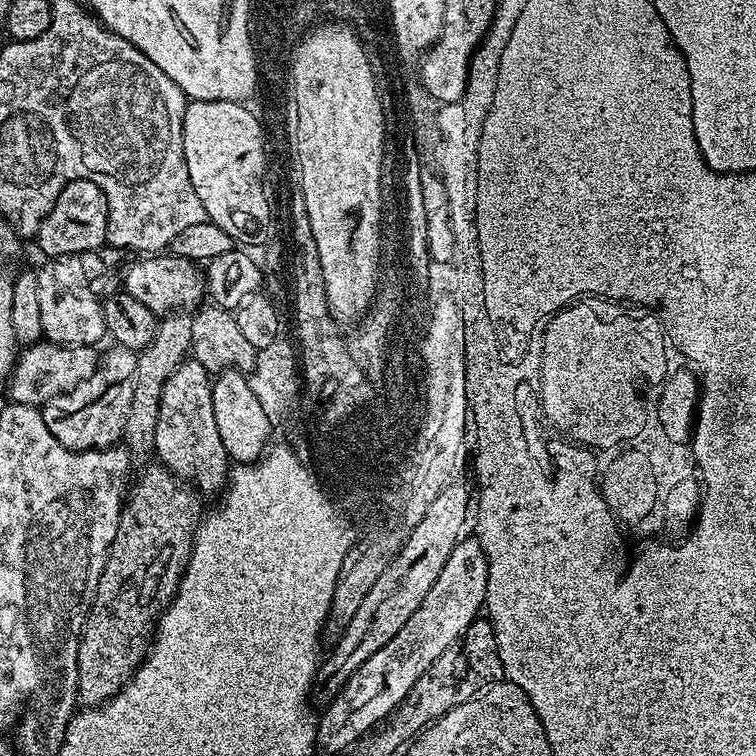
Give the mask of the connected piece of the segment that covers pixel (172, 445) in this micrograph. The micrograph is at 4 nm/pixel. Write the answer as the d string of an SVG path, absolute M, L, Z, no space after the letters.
M191 358L184 361L178 366L178 370L174 370L174 374L170 374L170 378L166 378L166 386L162 386L162 402L158 406L158 430L154 434L154 446L156 447L154 456L159 463L163 464L173 476L181 481L187 482L197 493L216 492L219 493L225 487L228 474L230 471L230 457L226 446L222 446L222 438L218 434L218 422L214 422L214 398L212 397L212 380L210 373L204 369L202 362Z

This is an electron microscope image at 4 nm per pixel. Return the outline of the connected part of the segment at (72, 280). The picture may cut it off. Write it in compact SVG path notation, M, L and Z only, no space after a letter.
M57 256L45 261L46 263L41 269L37 271L38 276L38 303L41 306L41 321L44 335L43 337L49 342L53 344L66 344L66 345L86 345L88 347L93 347L99 345L99 341L103 338L105 339L106 330L105 330L105 316L104 316L104 308L101 299L92 292L89 283L87 281L87 277L85 277L85 271L83 271L83 267L80 263L79 256Z

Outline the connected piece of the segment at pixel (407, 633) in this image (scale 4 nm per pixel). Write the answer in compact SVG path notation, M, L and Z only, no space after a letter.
M465 538L460 541L460 545L450 554L450 559L446 561L443 571L438 574L438 582L432 584L430 591L423 593L422 599L409 611L408 620L382 646L382 650L374 650L358 670L344 683L343 688L331 697L328 709L319 715L316 726L316 743L319 751L347 753L359 738L364 737L385 721L392 711L410 694L411 688L423 675L431 673L435 664L444 656L444 651L452 643L459 641L465 635L469 625L469 617L473 617L482 612L485 607L484 599L487 596L487 559L480 548L480 543L476 538Z

